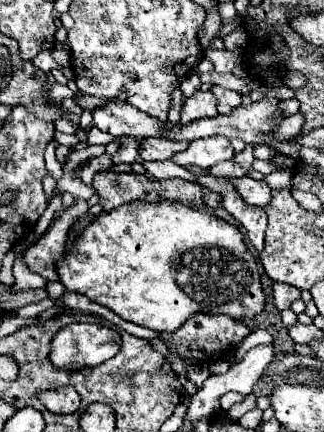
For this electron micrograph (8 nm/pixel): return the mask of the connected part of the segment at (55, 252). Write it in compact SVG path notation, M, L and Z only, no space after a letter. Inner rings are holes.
M76 199L76 205L70 207L68 211L64 211L62 217L48 227L46 235L36 245L26 249L26 253L24 253L26 267L30 271L42 275L48 281L58 281L54 263L58 259L62 259L66 253L66 235L68 235L70 225L86 211L88 211L88 203L82 199Z

